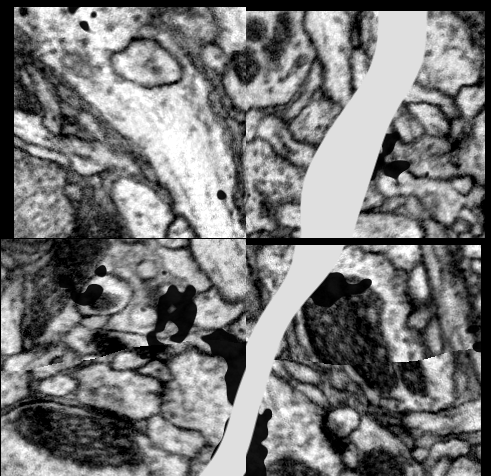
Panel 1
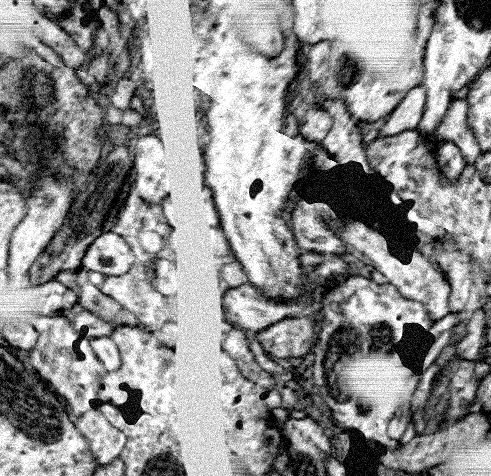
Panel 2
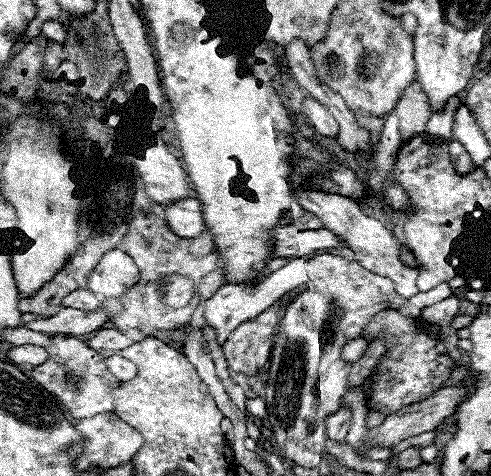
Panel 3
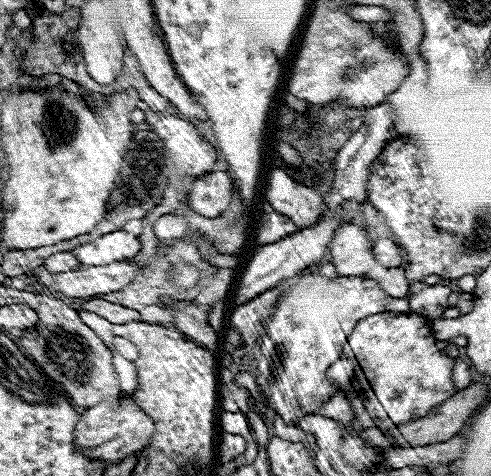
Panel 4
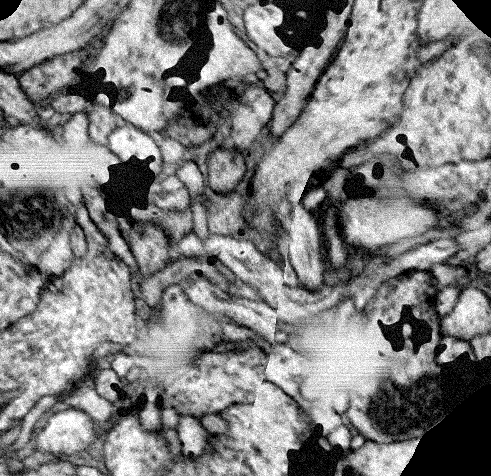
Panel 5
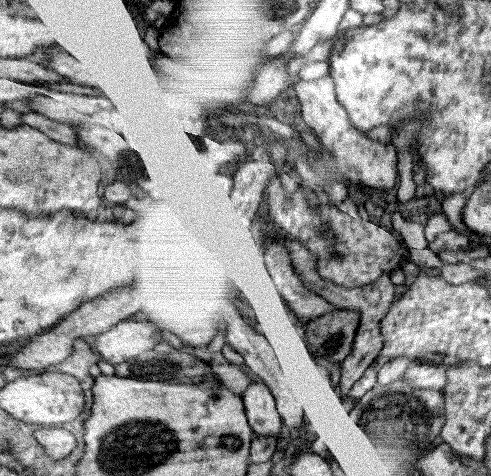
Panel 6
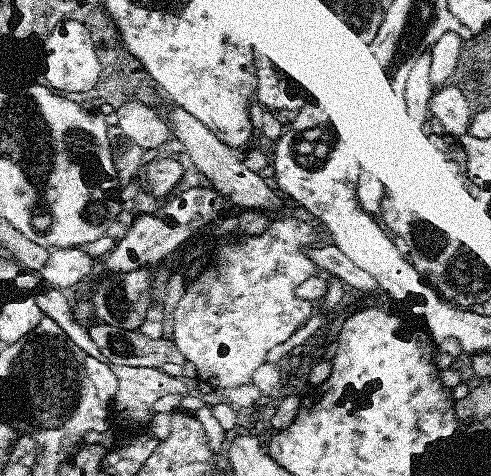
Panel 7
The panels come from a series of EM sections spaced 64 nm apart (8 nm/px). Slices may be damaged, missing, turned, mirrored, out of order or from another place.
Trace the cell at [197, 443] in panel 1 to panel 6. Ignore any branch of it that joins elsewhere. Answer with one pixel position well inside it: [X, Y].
[477, 400]

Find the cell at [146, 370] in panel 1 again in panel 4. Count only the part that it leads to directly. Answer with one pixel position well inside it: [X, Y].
[126, 349]

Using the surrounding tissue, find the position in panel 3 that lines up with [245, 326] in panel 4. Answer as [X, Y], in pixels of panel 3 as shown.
[264, 334]

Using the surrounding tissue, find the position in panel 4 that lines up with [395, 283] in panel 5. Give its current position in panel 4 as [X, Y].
[381, 163]

